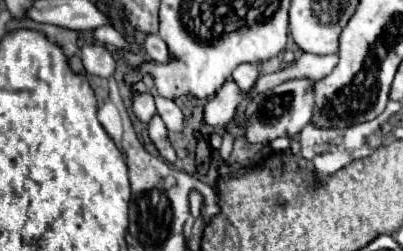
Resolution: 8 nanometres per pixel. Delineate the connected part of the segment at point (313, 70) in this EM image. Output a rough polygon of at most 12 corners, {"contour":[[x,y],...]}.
{"contour":[[305,52],[293,64],[259,76],[253,92],[271,90],[287,80],[321,80],[337,56]]}

